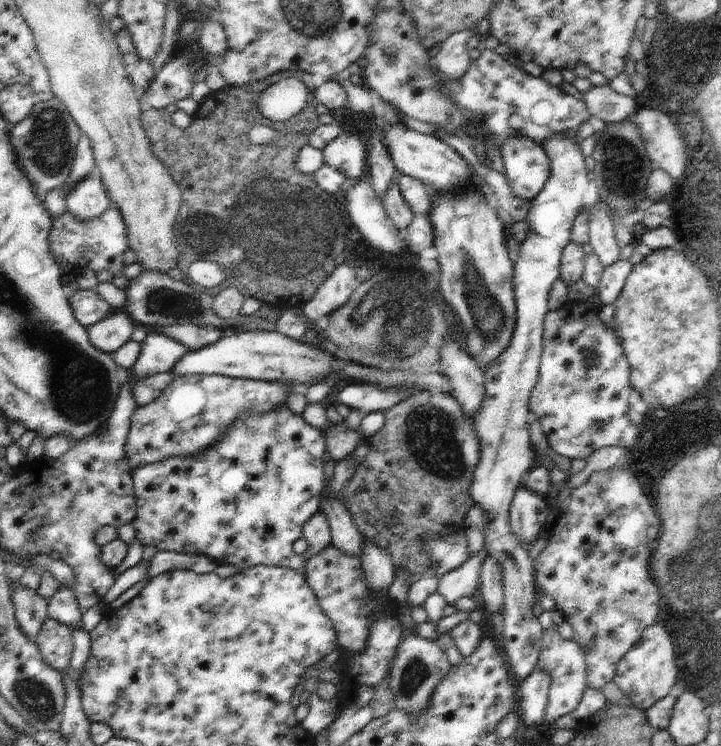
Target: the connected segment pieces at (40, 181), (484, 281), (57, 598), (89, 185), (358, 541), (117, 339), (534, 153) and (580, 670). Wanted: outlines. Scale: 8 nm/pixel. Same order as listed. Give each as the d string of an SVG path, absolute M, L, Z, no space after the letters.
M53 96L49 102L37 102L33 106L31 116L21 124L17 124L11 136L13 136L13 146L17 148L17 156L21 156L19 158L21 170L33 182L37 198L45 200L47 192L61 188L69 178L69 172L73 168L75 148L81 138L79 124L65 110L65 104L57 96Z
M465 192L465 194L443 194L437 198L435 204L431 204L429 218L433 224L433 246L439 252L437 264L439 264L439 282L437 292L441 294L443 302L455 310L455 316L465 332L465 346L467 354L473 360L481 360L479 366L489 366L505 348L509 348L513 328L517 324L515 316L515 298L513 298L513 264L507 256L507 238L501 230L501 222L497 220L497 210L489 208L481 192Z
M57 588L57 592L47 600L47 618L59 620L65 626L71 626L73 630L83 630L81 626L81 610L75 600L73 590L67 588Z
M89 174L85 180L81 180L77 188L71 190L65 198L67 212L73 214L75 220L85 224L97 220L109 208L109 204L111 200L107 198L105 186L97 174Z
M333 498L321 500L319 510L325 514L329 530L331 530L331 542L329 546L335 546L339 552L351 556L351 558L363 558L363 536L357 532L357 526L351 520L351 514L347 508Z
M111 310L103 320L99 320L89 328L89 340L97 350L105 354L113 354L123 344L129 342L129 336L135 326L137 324L125 310L117 310L117 312Z
M515 136L507 140L499 152L511 194L519 200L533 202L533 198L541 194L551 170L551 160L543 146L535 144L533 140Z
M543 630L543 648L539 652L539 662L535 666L537 672L547 672L551 676L551 684L549 684L549 698L547 698L547 708L545 708L545 716L543 716L543 724L555 724L561 716L567 716L569 712L573 712L581 698L583 692L587 690L587 664L585 664L585 652L577 642L571 640L563 640L559 636L557 630Z

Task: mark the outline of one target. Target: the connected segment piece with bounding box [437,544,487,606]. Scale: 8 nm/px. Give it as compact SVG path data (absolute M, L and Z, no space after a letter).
M483 544L483 548L469 560L465 560L459 568L447 572L443 578L439 578L439 586L437 592L445 598L445 602L449 606L455 604L455 600L459 598L469 598L477 594L477 586L479 586L479 576L481 576L481 566L487 558L487 548Z

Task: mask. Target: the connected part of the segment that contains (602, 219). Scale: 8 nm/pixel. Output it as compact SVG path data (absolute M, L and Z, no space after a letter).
M597 206L589 210L589 244L605 268L619 260L621 248L615 244L613 222Z

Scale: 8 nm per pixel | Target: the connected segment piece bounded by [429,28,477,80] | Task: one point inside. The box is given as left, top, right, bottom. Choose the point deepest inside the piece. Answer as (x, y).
(452, 61)

